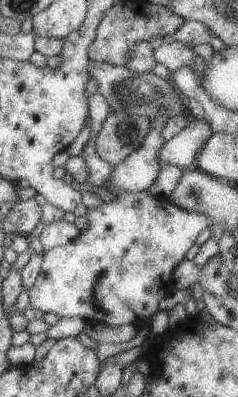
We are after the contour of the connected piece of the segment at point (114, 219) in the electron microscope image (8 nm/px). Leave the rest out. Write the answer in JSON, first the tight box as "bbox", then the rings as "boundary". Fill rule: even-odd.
{"bbox":[30,138,211,328],"boundary":[[[89,138],[81,152],[82,158],[89,168],[89,177],[85,180],[90,186],[106,188],[116,194],[109,202],[102,201],[99,206],[92,207],[85,214],[89,220],[88,228],[70,244],[54,247],[45,251],[43,261],[31,286],[30,304],[34,310],[52,312],[59,317],[80,317],[108,326],[134,324],[141,328],[150,324],[152,315],[159,310],[158,304],[175,292],[173,272],[185,260],[186,253],[195,245],[198,234],[211,225],[207,214],[187,211],[168,200],[160,200],[146,191],[128,192],[114,187],[109,179],[115,165],[102,160],[96,152],[96,139]]]}

